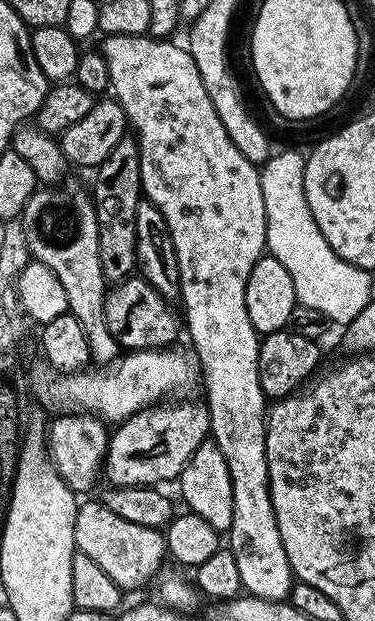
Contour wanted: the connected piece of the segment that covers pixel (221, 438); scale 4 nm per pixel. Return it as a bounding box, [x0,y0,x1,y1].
[102,35,294,601]

